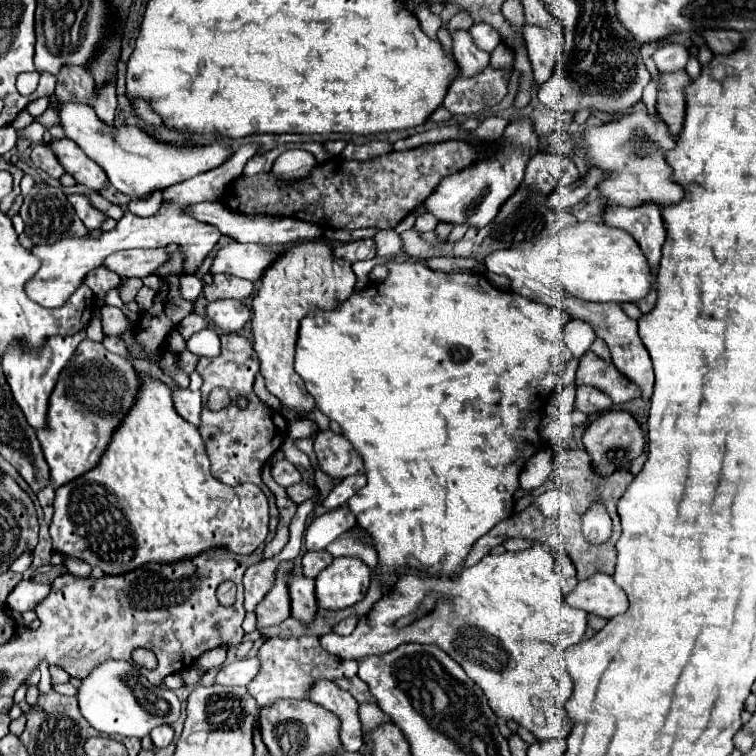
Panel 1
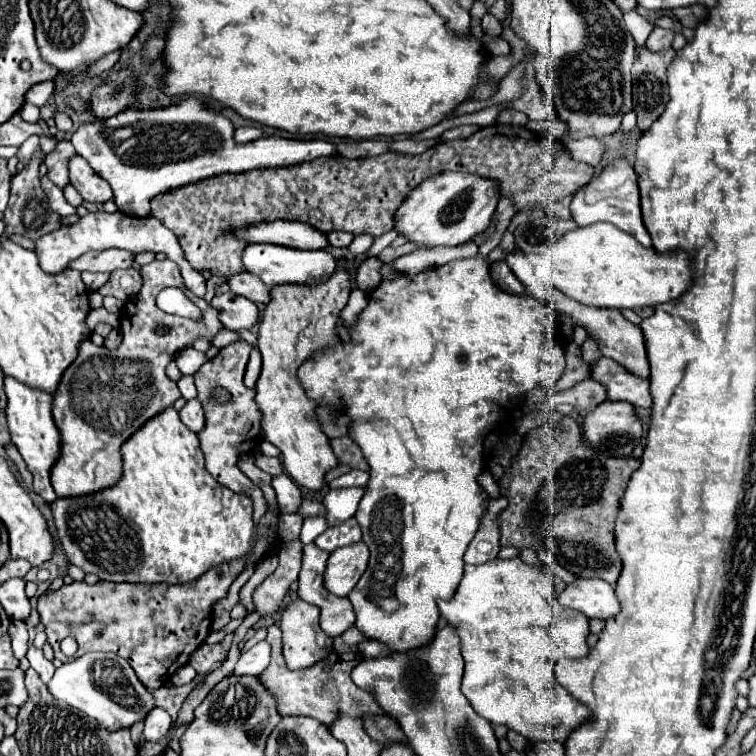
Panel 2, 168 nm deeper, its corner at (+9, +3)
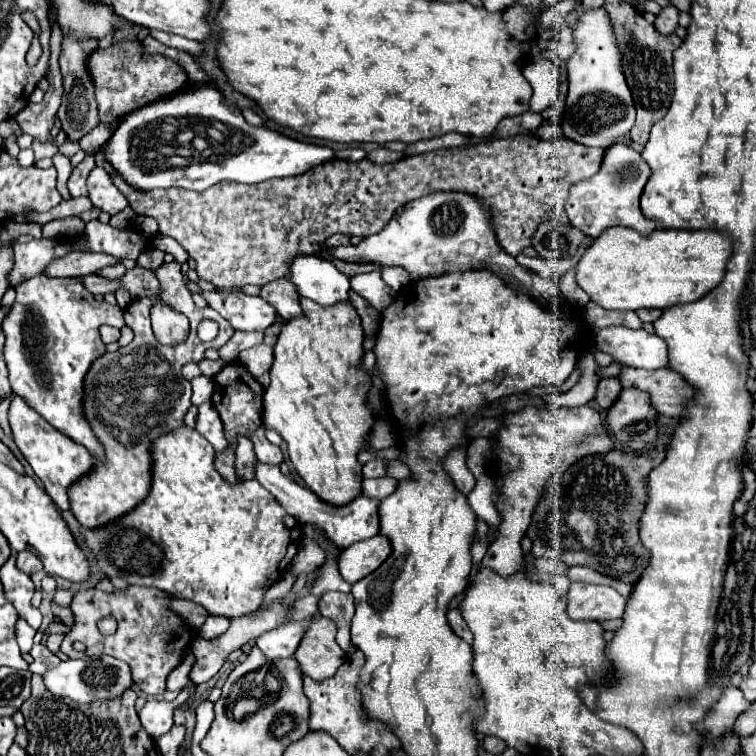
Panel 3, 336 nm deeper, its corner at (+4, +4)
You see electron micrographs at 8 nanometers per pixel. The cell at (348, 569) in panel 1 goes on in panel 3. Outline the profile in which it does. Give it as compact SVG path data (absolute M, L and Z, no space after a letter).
M374 536L370 540L356 542L342 550L338 566L348 584L356 584L360 578L376 570L390 554L390 542L386 536Z

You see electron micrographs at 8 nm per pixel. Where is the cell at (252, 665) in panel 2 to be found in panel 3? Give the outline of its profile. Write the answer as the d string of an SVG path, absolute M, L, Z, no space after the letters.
M310 618L294 622L294 624L280 626L280 628L274 628L270 632L258 636L256 646L270 660L274 660L274 658L290 658L296 652L298 644L302 640L302 634L308 628L308 622L310 622Z

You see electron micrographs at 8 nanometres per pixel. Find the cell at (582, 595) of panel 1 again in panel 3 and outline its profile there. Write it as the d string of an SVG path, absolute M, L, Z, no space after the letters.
M572 582L568 590L568 616L572 620L612 620L622 618L626 600L612 588L600 584Z

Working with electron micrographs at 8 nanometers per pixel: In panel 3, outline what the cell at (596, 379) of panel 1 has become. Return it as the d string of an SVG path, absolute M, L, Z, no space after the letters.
M626 366L622 368L618 378L624 388L638 388L646 392L652 400L654 410L672 418L680 418L684 400L694 394L692 386L682 382L682 378L668 368L650 372L650 370Z

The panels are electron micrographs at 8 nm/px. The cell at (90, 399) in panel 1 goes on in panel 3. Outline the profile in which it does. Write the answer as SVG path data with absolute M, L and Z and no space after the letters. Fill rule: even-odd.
M164 262L154 270L154 274L160 280L160 294L156 298L166 306L182 312L190 320L190 336L186 342L176 346L160 344L154 338L150 326L152 298L134 300L124 310L126 324L134 330L134 340L116 352L104 352L92 362L84 378L82 410L86 422L90 424L90 428L94 428L98 442L102 442L104 458L94 460L94 474L90 474L90 478L82 478L82 482L74 482L68 494L70 510L86 528L104 526L106 522L112 522L118 516L130 512L140 500L146 498L150 488L148 446L156 436L182 426L184 414L190 408L192 388L190 382L182 378L180 368L188 362L200 362L206 348L220 348L234 334L230 322L226 322L218 312L214 312L210 306L198 308L192 302L190 290L184 286L184 276L178 262ZM202 318L212 318L220 326L220 332L212 340L212 344L202 342L196 334L196 326Z

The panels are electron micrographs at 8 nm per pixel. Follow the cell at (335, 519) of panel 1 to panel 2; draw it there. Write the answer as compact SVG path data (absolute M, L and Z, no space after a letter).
M365 487L331 489L323 499L323 503L327 507L327 523L329 525L339 525L345 519L353 517L363 495L365 495Z

